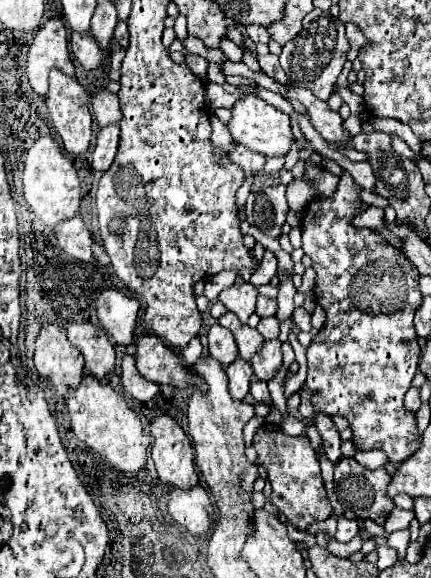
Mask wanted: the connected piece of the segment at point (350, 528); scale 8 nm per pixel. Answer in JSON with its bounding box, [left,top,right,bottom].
[335,514,359,542]

